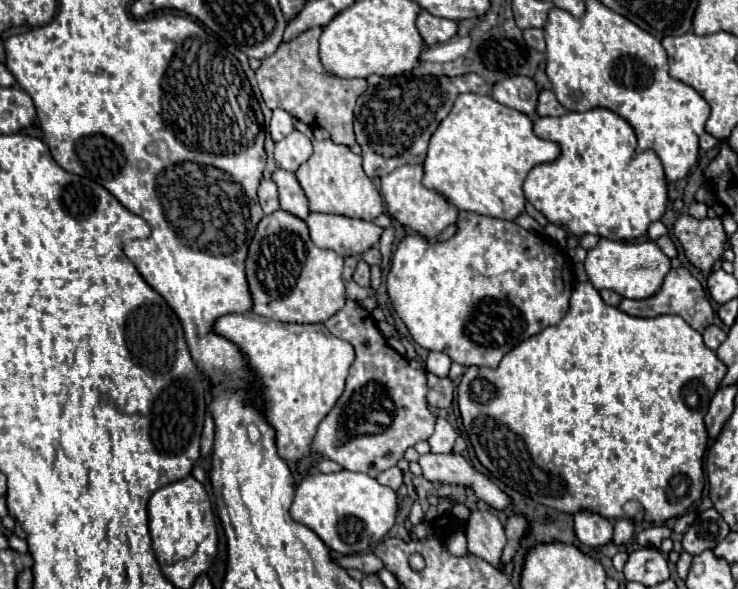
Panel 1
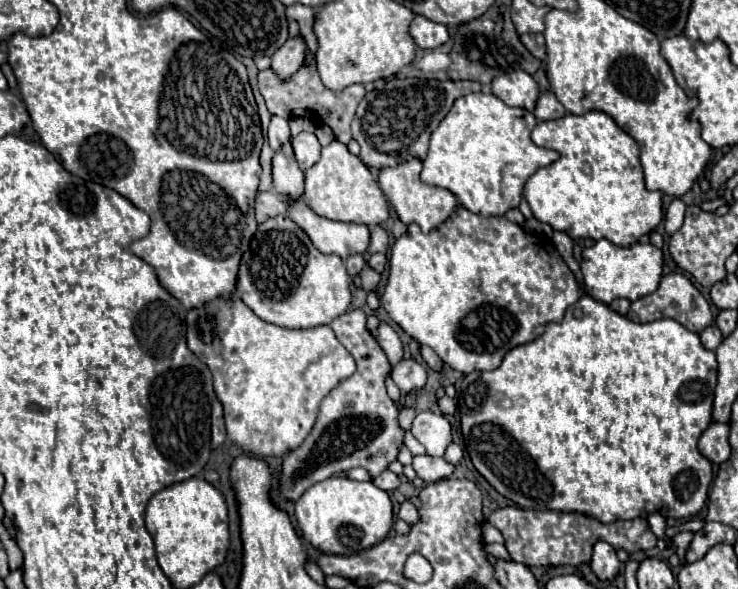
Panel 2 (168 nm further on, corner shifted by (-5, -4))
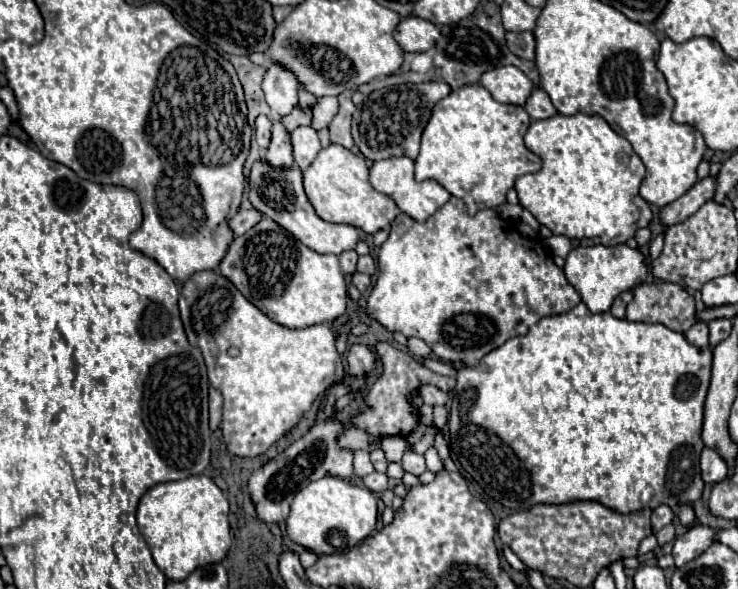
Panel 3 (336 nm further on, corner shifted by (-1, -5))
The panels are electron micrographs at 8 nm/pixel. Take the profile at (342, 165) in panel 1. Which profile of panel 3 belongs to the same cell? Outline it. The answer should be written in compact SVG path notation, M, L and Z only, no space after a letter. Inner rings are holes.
M339 144L323 148L317 154L317 158L311 162L311 166L303 172L305 194L319 218L327 222L341 222L355 226L365 234L375 234L379 230L389 228L389 224L401 210L397 208L391 196L377 192L367 178L369 178L369 168L365 158L353 154L351 150Z

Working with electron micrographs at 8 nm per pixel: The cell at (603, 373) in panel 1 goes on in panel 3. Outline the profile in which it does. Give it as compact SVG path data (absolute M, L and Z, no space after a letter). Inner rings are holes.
M581 302L565 314L545 316L535 326L529 328L525 336L509 338L503 346L485 354L477 366L465 368L457 372L457 386L451 394L451 412L449 412L449 444L451 452L457 456L463 470L479 482L479 486L497 502L511 510L529 510L535 504L565 504L575 500L593 500L603 506L617 510L621 514L629 514L641 508L657 508L667 504L671 508L681 504L691 504L701 498L703 480L699 474L699 456L703 446L701 440L701 424L703 424L703 402L709 388L711 378L711 348L691 346L683 334L669 330L663 324L643 324L643 322L627 322L605 314L593 314ZM651 486L653 498L643 502L643 490Z

